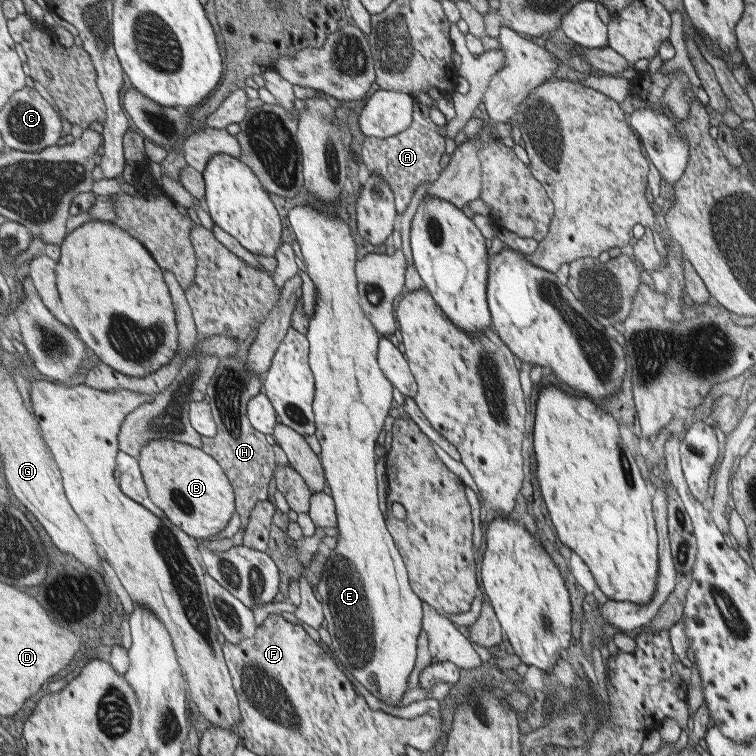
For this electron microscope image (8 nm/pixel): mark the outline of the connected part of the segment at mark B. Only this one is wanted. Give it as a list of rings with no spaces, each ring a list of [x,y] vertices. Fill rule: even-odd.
[[[165,436],[146,444],[139,462],[154,504],[189,536],[209,538],[227,528],[235,514],[236,494],[226,469],[214,456],[202,448]]]

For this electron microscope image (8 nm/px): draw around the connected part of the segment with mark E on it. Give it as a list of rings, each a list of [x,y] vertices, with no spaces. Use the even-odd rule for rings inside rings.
[[[297,206],[297,208],[290,208],[288,213],[288,220],[290,226],[296,236],[296,241],[300,244],[302,249],[302,255],[304,263],[307,267],[307,273],[315,282],[318,287],[318,304],[314,316],[310,319],[310,329],[307,332],[308,339],[310,340],[310,365],[312,372],[315,376],[315,386],[317,388],[316,397],[314,400],[314,413],[316,414],[316,425],[317,432],[316,438],[319,440],[321,446],[320,459],[322,460],[323,466],[325,467],[325,474],[328,480],[328,484],[331,490],[332,497],[335,499],[337,507],[337,522],[338,522],[338,536],[331,540],[331,544],[336,544],[337,547],[329,549],[327,547],[327,556],[319,557],[315,564],[316,572],[311,573],[311,576],[315,580],[319,580],[316,588],[321,596],[321,602],[324,604],[327,630],[332,636],[332,643],[330,645],[331,650],[336,653],[336,657],[339,662],[345,667],[349,674],[364,686],[377,700],[381,700],[389,706],[399,706],[400,697],[403,696],[403,692],[408,689],[407,678],[409,678],[409,672],[415,664],[415,648],[417,648],[417,636],[419,636],[419,630],[421,630],[421,598],[418,597],[413,587],[409,583],[406,566],[399,556],[399,551],[395,548],[389,532],[385,530],[385,524],[383,524],[383,514],[379,510],[379,500],[377,500],[377,482],[375,482],[375,440],[383,428],[383,420],[389,412],[389,406],[391,406],[391,400],[394,398],[393,386],[387,381],[385,374],[378,365],[378,342],[381,334],[377,331],[371,321],[366,318],[366,314],[362,311],[362,306],[358,304],[360,300],[360,288],[358,286],[357,278],[357,248],[355,248],[355,242],[353,242],[353,236],[349,232],[349,226],[336,214],[326,214],[321,210],[315,210],[311,206]]]

